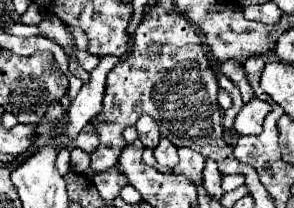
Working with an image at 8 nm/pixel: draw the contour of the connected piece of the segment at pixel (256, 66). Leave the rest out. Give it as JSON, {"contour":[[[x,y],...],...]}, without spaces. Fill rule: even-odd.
{"contour":[[[250,57],[248,61],[244,61],[244,71],[246,71],[246,77],[248,77],[248,81],[250,81],[256,97],[258,99],[264,99],[264,101],[270,101],[270,97],[260,87],[262,69],[264,69],[264,59],[262,57]]]}

